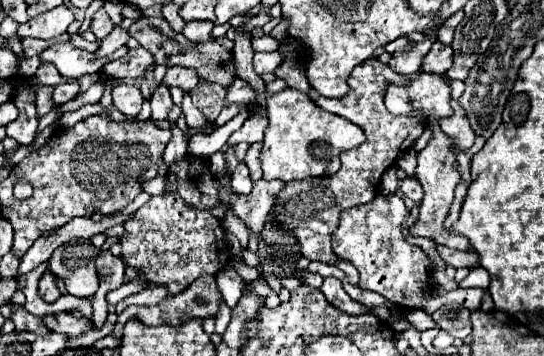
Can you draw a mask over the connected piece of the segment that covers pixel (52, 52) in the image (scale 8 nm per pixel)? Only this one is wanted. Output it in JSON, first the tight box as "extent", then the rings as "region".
{"extent":[38,42,129,78],"region":[[[62,42],[62,44],[48,46],[44,52],[38,54],[38,58],[40,58],[42,62],[54,64],[62,76],[80,78],[82,74],[100,70],[106,63],[126,55],[128,51],[129,49],[124,45],[110,56],[96,58],[94,53],[72,48],[68,42]]]}

